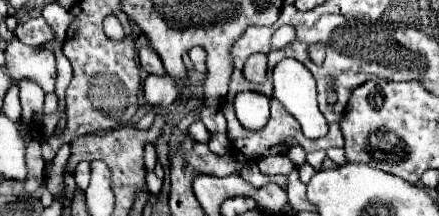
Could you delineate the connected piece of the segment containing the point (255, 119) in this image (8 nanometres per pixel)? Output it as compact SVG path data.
M243 91L235 97L237 119L241 121L243 127L257 131L269 120L269 103L271 103L271 95L259 91Z

